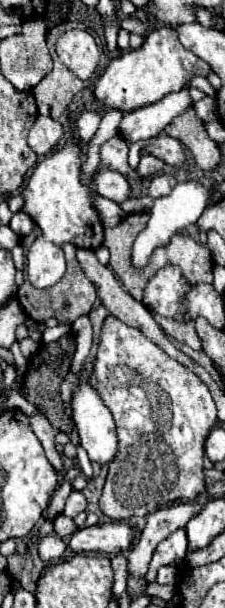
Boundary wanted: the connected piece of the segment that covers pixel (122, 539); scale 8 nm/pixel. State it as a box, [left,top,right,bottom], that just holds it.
[71,522,135,554]

